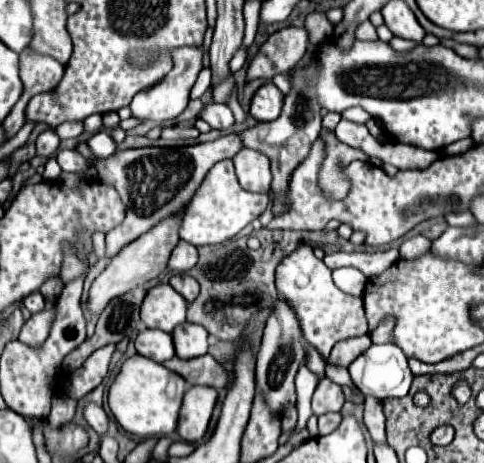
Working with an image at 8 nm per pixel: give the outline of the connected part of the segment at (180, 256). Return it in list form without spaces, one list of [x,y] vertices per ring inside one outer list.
[[[180,240],[178,246],[174,248],[172,256],[170,256],[168,268],[186,268],[186,270],[190,270],[190,268],[196,266],[196,262],[198,262],[198,250]]]

